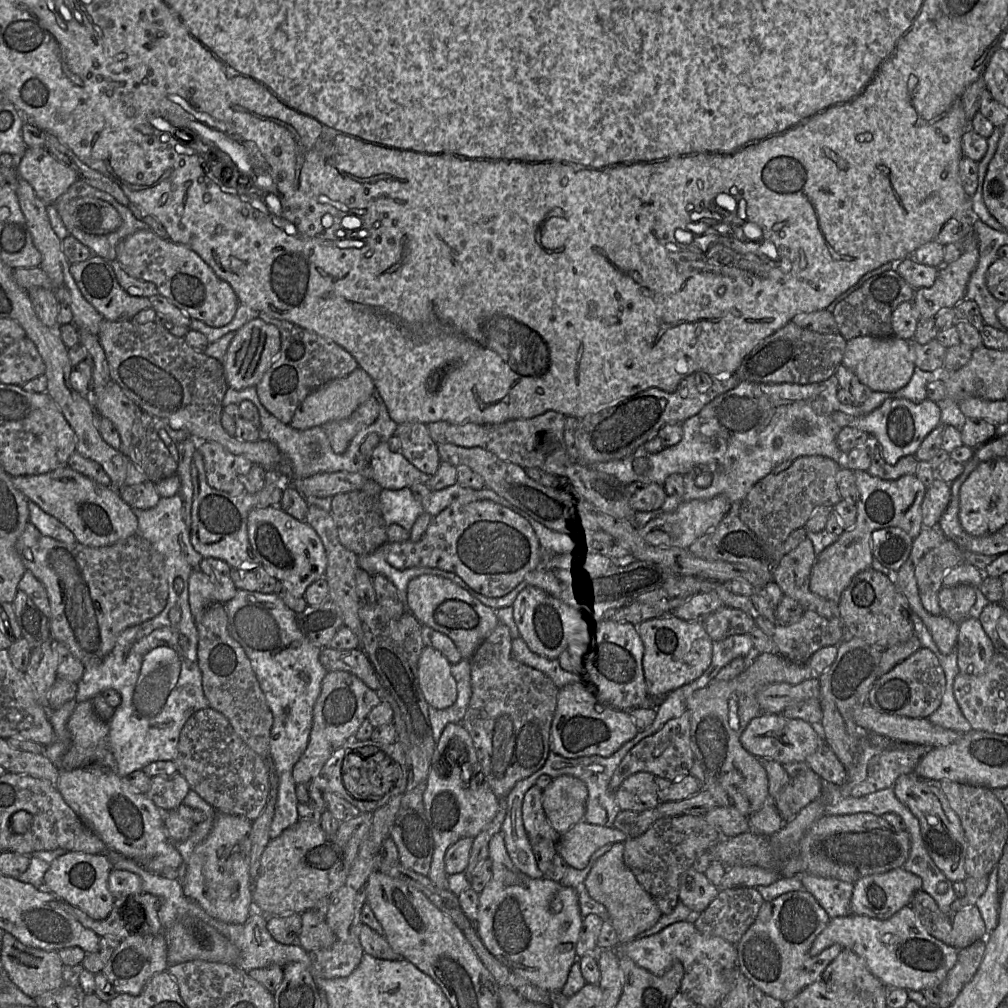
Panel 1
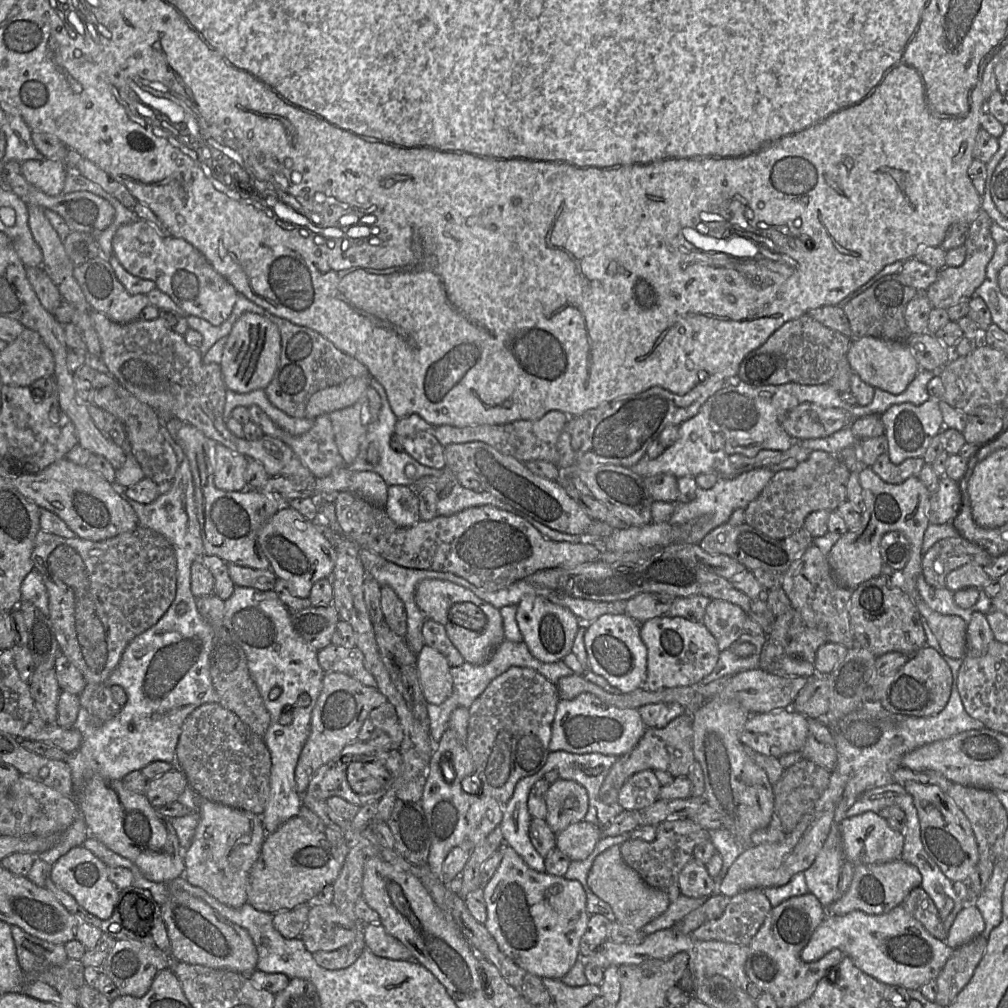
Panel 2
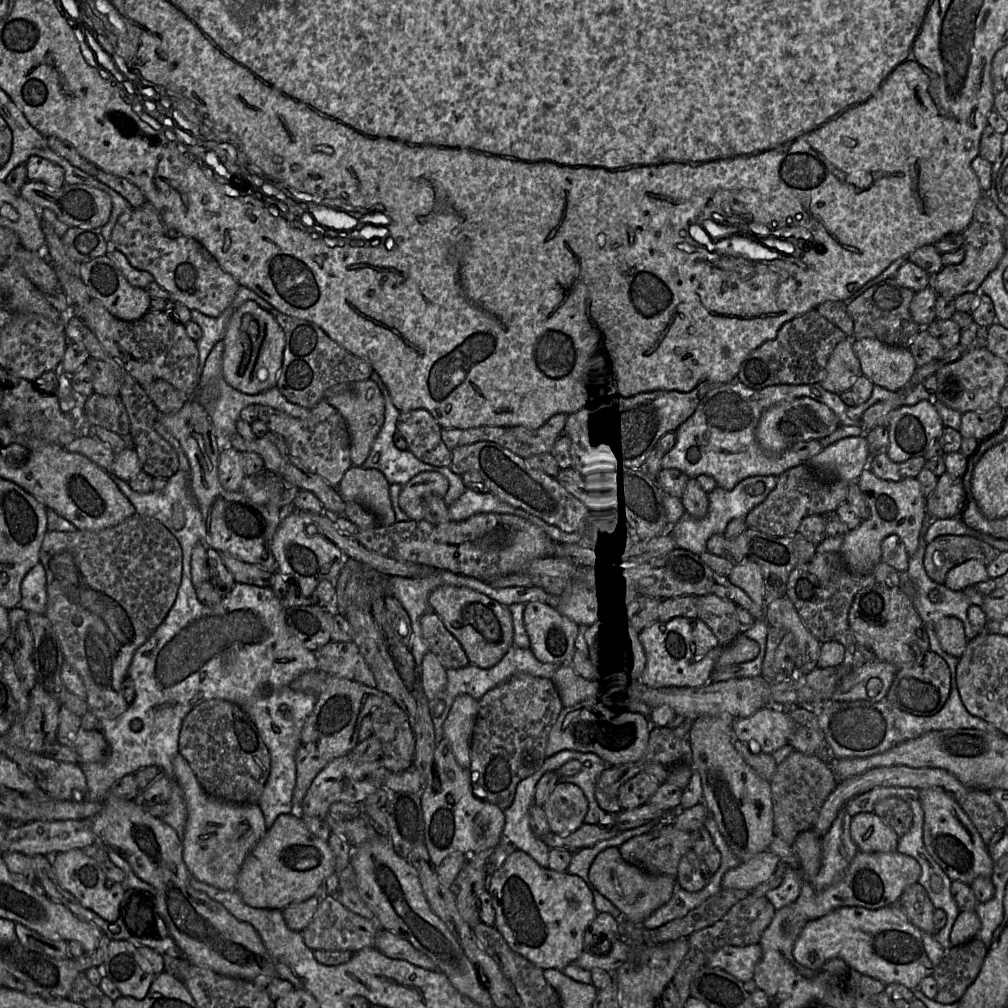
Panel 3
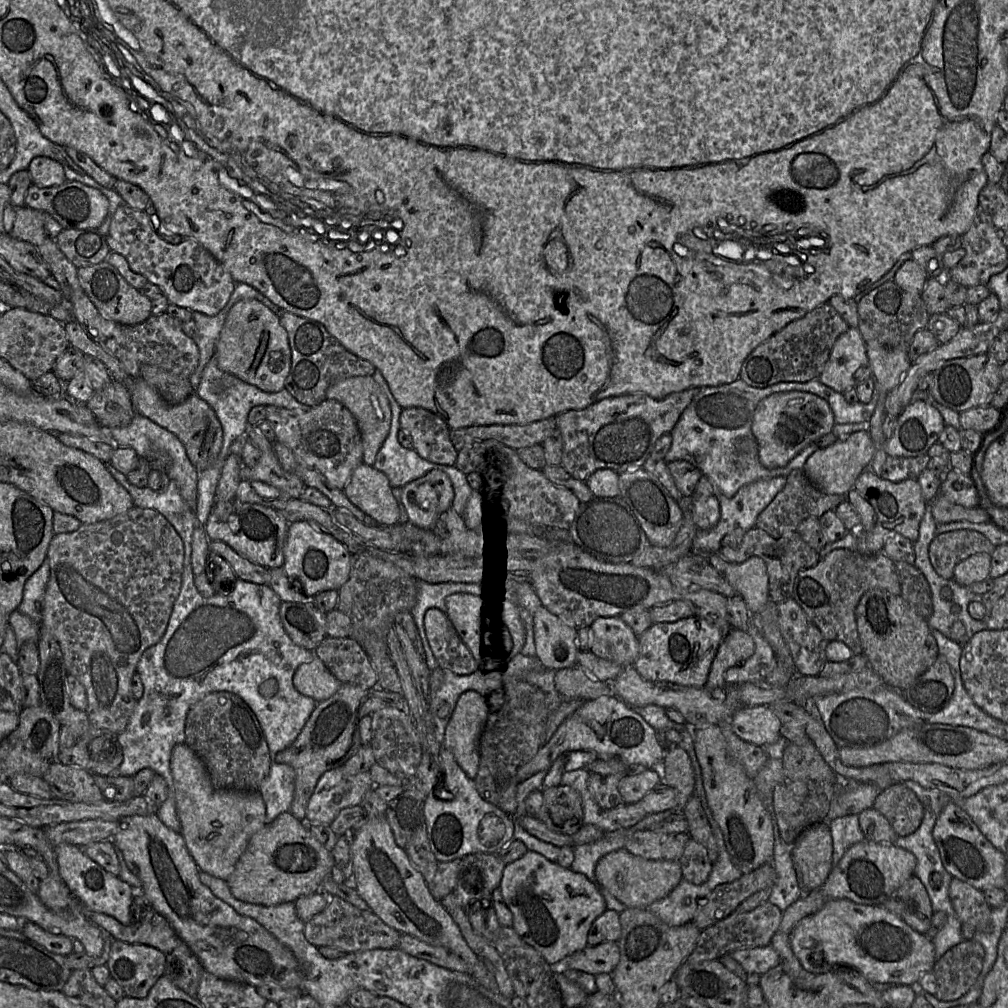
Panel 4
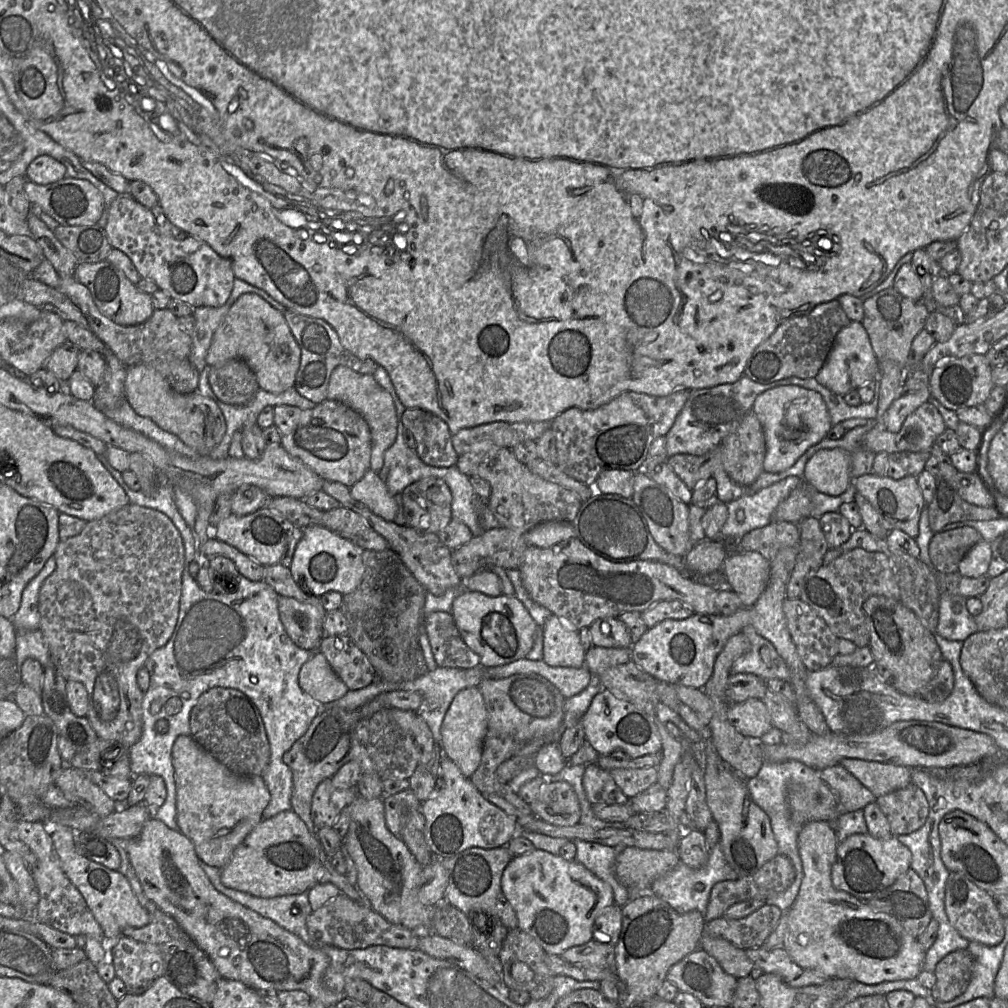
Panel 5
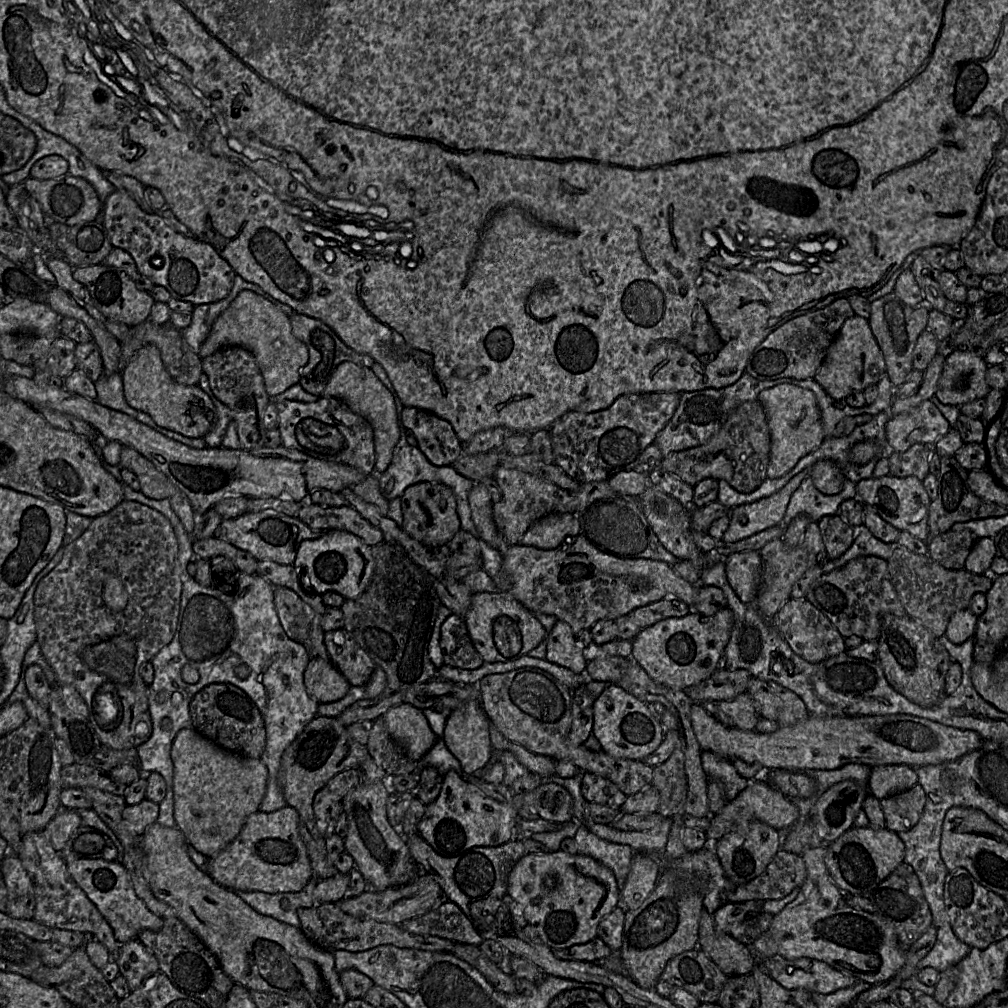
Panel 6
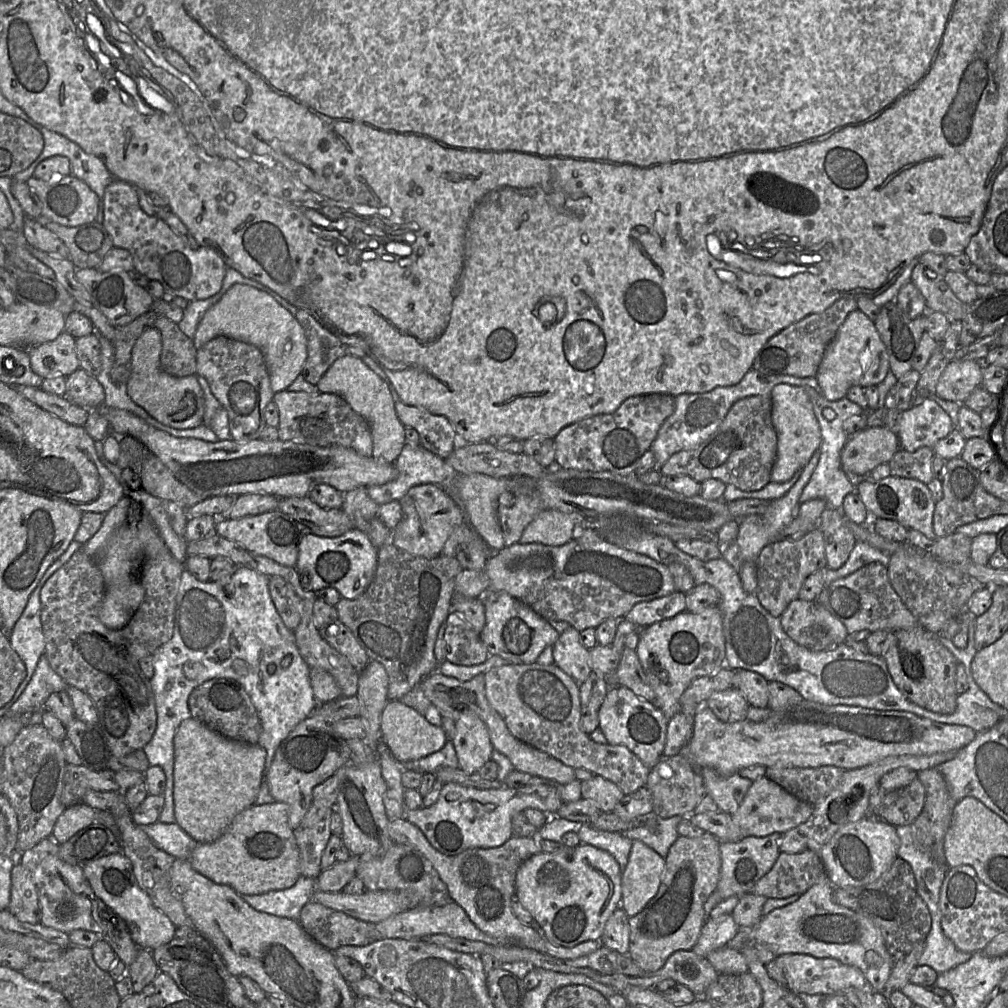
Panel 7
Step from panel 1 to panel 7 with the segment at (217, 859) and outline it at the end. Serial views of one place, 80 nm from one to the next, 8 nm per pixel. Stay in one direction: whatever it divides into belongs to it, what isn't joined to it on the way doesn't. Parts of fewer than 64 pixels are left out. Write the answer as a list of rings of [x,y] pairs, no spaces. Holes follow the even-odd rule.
[[[191,717],[181,723],[174,736],[174,761],[173,799],[175,823],[177,823],[197,844],[210,843],[217,840],[226,831],[238,813],[255,804],[265,769],[266,751],[259,744],[247,744],[226,738]]]

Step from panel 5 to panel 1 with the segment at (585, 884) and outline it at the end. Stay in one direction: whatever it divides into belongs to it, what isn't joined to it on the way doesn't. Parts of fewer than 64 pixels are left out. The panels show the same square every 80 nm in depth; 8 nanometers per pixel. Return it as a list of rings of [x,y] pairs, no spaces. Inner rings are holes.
[[[502,831],[496,833],[489,842],[489,859],[492,861],[492,878],[480,893],[478,915],[474,923],[480,939],[510,972],[547,992],[559,993],[577,960],[576,945],[583,923],[577,891],[546,876],[534,879],[521,872],[507,852]]]

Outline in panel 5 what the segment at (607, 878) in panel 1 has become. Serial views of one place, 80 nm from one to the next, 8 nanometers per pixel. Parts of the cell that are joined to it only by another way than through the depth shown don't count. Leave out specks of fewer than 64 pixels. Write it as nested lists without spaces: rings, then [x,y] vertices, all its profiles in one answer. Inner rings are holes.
[[[626,847],[616,858],[615,874],[629,889],[629,899],[651,891],[652,883],[672,870],[680,861],[677,850],[652,850]]]

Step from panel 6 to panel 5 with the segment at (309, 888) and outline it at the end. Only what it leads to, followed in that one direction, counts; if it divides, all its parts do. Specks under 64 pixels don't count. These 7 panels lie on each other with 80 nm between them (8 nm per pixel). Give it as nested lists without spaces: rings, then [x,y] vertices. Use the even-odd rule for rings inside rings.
[[[212,866],[210,868],[203,869],[204,873],[207,875],[210,882],[212,883],[212,885],[217,891],[227,896],[231,900],[238,902],[241,905],[257,912],[261,916],[271,919],[279,926],[284,928],[285,930],[297,935],[304,942],[310,945],[316,946],[311,942],[311,939],[308,936],[307,927],[306,927],[306,918],[312,912],[312,909],[308,900],[307,891],[304,891],[301,894],[283,895],[283,896],[276,896],[271,898],[256,897],[245,892],[241,892],[241,891],[237,891],[237,890],[233,890],[225,887],[221,883],[220,870],[221,869],[218,869]]]

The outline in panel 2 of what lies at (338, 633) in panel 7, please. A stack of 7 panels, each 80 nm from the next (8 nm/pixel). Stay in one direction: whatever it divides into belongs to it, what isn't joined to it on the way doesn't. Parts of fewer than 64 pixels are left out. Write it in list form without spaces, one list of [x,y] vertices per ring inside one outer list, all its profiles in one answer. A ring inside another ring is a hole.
[[[330,643],[317,653],[321,668],[327,672],[344,673],[365,686],[377,688],[377,682],[364,665],[364,656],[355,646],[346,648]]]

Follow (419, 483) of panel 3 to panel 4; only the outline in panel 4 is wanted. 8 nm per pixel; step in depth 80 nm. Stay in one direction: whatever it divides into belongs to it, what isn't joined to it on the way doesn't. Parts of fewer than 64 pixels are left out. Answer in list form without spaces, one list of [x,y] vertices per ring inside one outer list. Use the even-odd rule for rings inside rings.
[[[431,470],[402,487],[402,504],[410,523],[433,530],[439,516],[450,509],[454,491],[448,476]]]

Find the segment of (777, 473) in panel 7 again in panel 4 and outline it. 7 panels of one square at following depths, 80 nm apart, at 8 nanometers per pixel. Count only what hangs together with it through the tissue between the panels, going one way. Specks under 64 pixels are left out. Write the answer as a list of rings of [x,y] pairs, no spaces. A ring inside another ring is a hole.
[[[801,391],[771,394],[758,403],[752,420],[759,461],[768,469],[784,467],[807,446],[832,432],[834,425],[828,402],[819,396]]]

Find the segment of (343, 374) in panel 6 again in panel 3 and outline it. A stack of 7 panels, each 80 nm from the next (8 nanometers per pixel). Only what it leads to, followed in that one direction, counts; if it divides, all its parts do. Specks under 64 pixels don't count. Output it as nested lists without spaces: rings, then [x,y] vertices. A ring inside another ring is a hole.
[[[370,378],[348,383],[348,386],[326,401],[343,416],[350,436],[350,458],[352,466],[361,466],[369,456],[372,444],[380,431],[385,414],[385,400],[378,385]]]

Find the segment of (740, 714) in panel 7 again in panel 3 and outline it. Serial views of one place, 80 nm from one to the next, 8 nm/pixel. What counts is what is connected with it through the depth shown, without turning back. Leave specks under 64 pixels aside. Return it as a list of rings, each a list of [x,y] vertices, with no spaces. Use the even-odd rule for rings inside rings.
[[[766,706],[752,715],[744,718],[736,718],[732,724],[735,738],[749,746],[752,752],[772,754],[782,746],[789,743],[789,738],[794,730],[794,725],[786,707]]]

